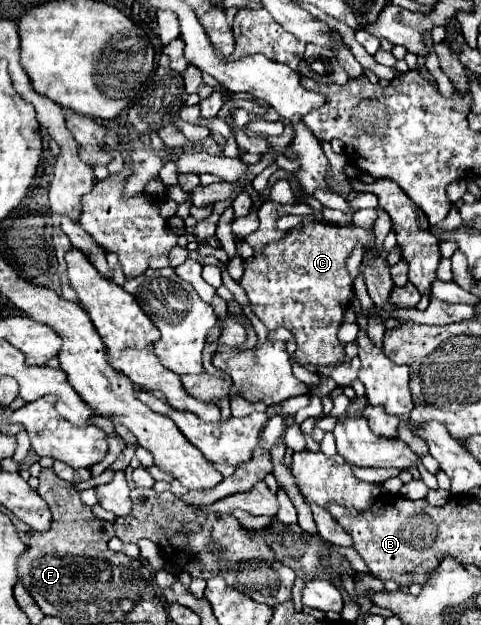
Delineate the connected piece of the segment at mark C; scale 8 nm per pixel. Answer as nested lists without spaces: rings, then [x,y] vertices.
[[[308,222],[290,230],[282,240],[270,242],[260,254],[254,254],[250,264],[244,264],[244,276],[240,286],[244,288],[252,312],[264,322],[268,330],[288,328],[298,344],[296,358],[300,364],[310,366],[330,366],[330,360],[344,360],[344,344],[338,340],[338,328],[344,322],[344,312],[352,300],[352,276],[346,268],[348,256],[354,252],[356,244],[368,248],[374,244],[374,232],[370,228],[356,226],[334,226],[328,222]]]

